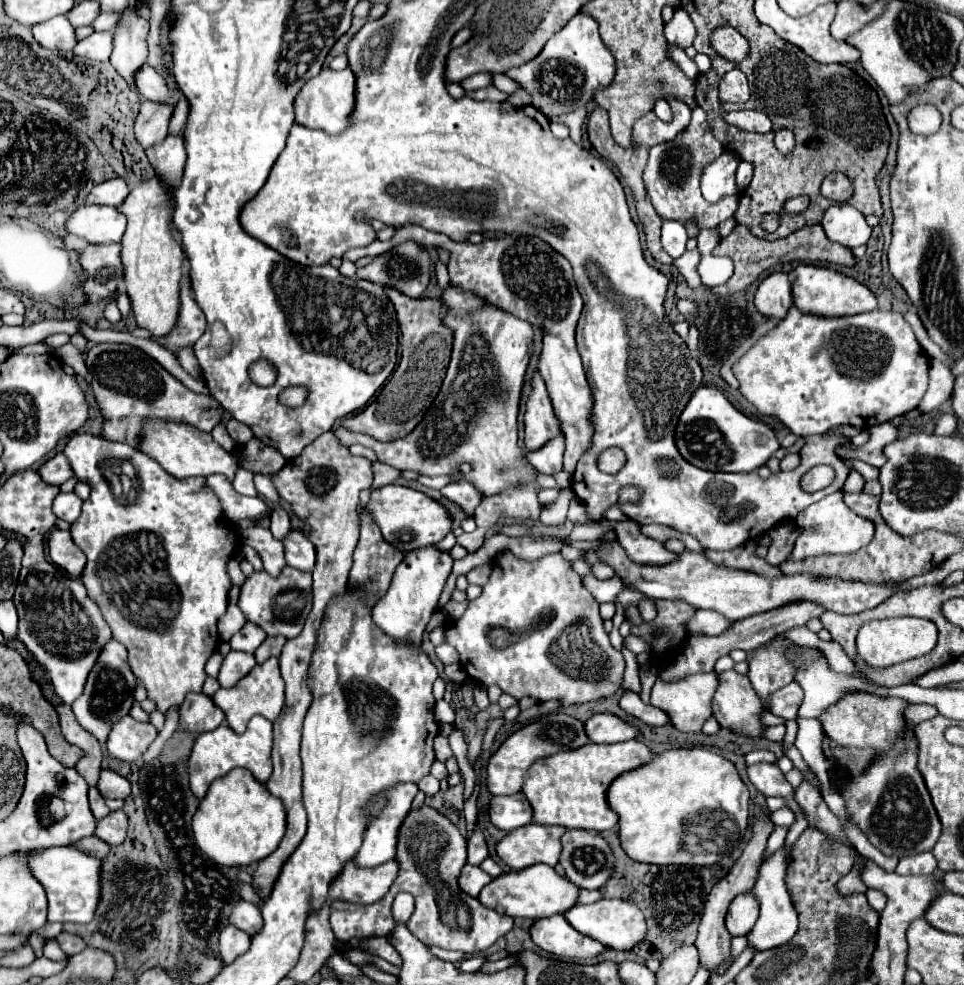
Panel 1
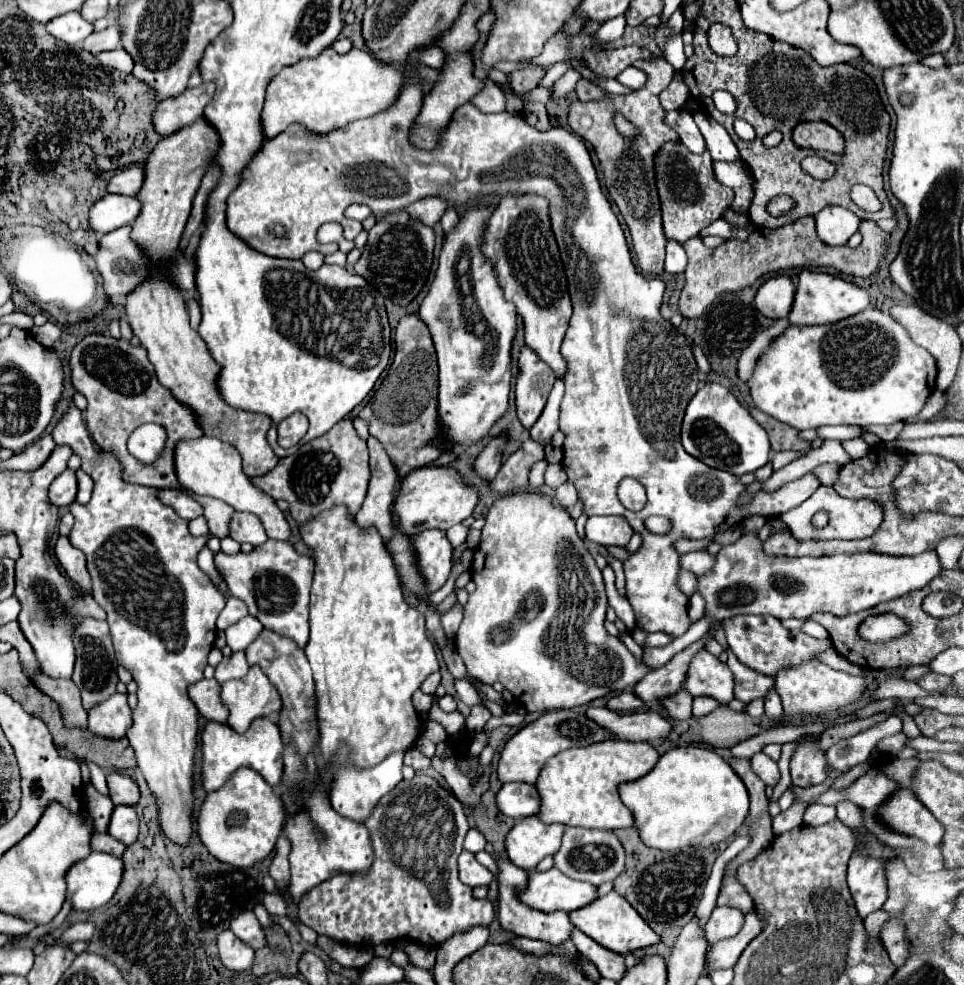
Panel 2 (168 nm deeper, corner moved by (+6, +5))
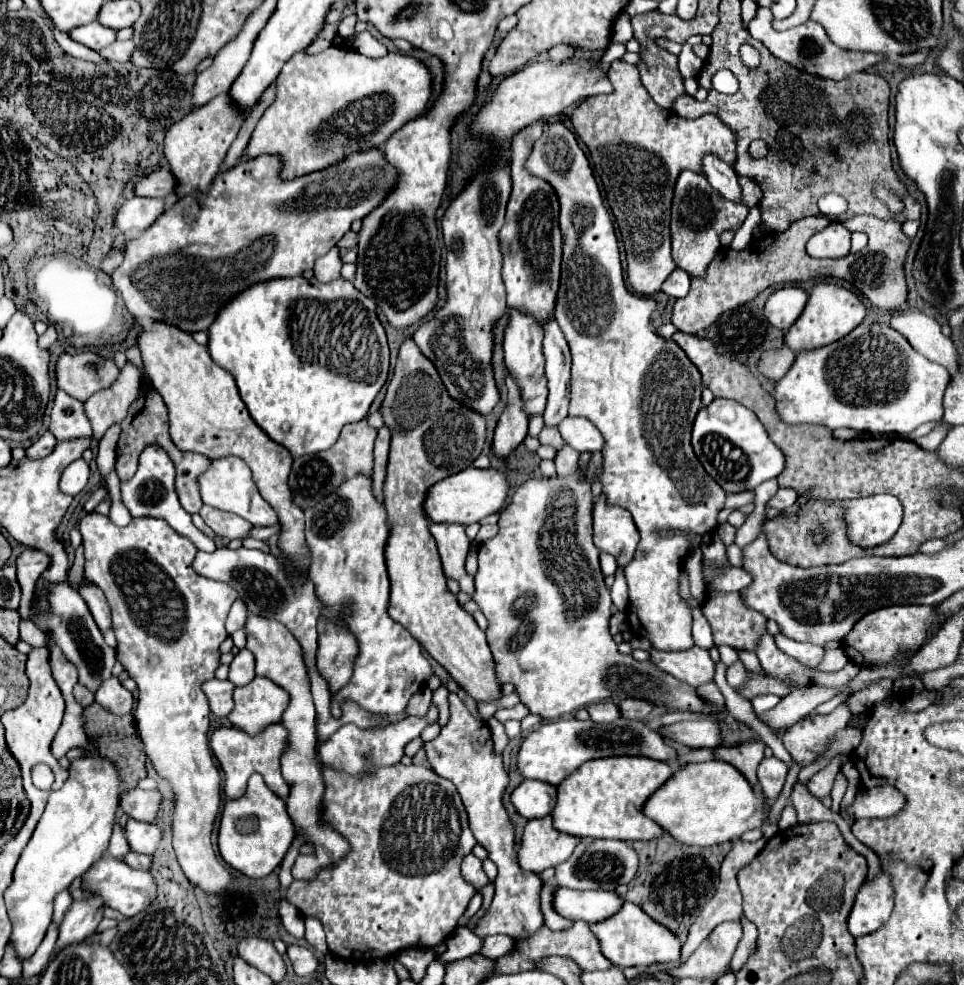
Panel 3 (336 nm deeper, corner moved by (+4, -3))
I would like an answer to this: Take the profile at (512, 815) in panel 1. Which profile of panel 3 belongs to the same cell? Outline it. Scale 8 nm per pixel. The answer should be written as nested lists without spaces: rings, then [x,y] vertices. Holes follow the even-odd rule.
[[[538,779],[522,781],[522,785],[512,791],[512,803],[526,819],[550,815],[556,803],[556,785],[548,785]]]

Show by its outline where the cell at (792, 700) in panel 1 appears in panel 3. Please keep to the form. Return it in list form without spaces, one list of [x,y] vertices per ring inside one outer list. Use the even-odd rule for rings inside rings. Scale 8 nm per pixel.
[[[736,661],[734,665],[730,665],[730,667],[726,669],[726,681],[728,681],[730,687],[742,685],[746,679],[748,679],[748,677],[746,677],[746,669],[744,669],[742,661]]]

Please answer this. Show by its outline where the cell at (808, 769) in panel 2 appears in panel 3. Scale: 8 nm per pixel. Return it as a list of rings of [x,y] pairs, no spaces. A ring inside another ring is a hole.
[[[842,701],[830,715],[810,715],[808,719],[802,719],[786,729],[782,743],[792,759],[806,767],[822,755],[826,743],[838,729],[846,727],[850,717],[852,713],[848,709],[848,701]]]

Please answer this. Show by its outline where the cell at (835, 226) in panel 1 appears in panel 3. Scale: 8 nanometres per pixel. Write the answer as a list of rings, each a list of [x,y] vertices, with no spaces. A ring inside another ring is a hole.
[[[830,223],[808,241],[806,253],[814,259],[846,257],[850,253],[850,231],[842,223]]]

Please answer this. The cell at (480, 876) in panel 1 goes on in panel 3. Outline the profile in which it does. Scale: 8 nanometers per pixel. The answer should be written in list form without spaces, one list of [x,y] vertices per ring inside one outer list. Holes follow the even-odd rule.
[[[472,853],[466,855],[466,859],[462,861],[462,875],[464,875],[464,879],[468,883],[472,883],[478,889],[488,883],[488,877],[486,877],[486,873],[482,869],[482,861]]]

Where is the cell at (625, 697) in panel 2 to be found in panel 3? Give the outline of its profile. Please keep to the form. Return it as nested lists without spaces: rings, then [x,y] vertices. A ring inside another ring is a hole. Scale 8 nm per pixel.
[[[602,701],[602,703],[594,703],[588,707],[588,713],[590,713],[590,719],[594,723],[612,723],[620,717],[620,711],[614,703],[610,701]]]

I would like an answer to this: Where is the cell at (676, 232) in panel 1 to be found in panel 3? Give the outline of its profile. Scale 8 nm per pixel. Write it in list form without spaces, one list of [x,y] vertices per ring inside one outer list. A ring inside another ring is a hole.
[[[674,269],[662,285],[662,293],[666,293],[674,301],[680,297],[686,297],[688,291],[690,291],[690,275],[682,269]]]

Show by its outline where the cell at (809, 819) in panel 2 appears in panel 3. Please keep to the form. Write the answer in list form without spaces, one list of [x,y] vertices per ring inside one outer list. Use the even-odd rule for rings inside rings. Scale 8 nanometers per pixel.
[[[839,770],[836,774],[833,789],[831,792],[831,797],[832,797],[831,810],[834,813],[839,813],[840,811],[840,803],[846,792],[847,785],[848,783],[845,775],[842,773],[841,770]]]

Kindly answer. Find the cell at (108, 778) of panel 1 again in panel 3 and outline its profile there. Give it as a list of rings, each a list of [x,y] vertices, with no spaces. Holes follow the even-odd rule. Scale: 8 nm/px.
[[[132,789],[128,793],[122,793],[122,811],[128,813],[136,821],[154,823],[158,817],[162,803],[160,791],[144,791],[144,789]]]

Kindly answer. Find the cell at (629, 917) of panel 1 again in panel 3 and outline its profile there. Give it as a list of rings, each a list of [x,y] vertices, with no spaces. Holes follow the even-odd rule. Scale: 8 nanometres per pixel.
[[[626,901],[624,907],[618,911],[618,915],[614,915],[612,919],[600,921],[596,925],[590,925],[590,927],[596,933],[596,937],[600,939],[602,953],[620,969],[650,967],[654,963],[672,963],[672,961],[680,959],[680,949],[682,949],[680,939],[668,927],[654,923],[654,919],[650,919],[634,903]]]

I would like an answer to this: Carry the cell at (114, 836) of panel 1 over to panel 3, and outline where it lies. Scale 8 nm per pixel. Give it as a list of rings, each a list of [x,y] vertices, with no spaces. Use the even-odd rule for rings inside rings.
[[[130,819],[126,825],[126,837],[128,837],[132,851],[144,853],[144,855],[154,855],[154,851],[158,849],[158,845],[162,841],[162,827]]]

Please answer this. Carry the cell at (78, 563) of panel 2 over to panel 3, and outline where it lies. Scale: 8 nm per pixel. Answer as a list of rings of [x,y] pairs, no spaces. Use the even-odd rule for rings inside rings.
[[[86,581],[86,585],[80,587],[80,595],[82,599],[88,603],[90,611],[92,611],[92,617],[96,619],[96,625],[100,627],[102,633],[106,633],[108,629],[112,629],[112,617],[110,617],[110,605],[104,597],[104,593]]]

